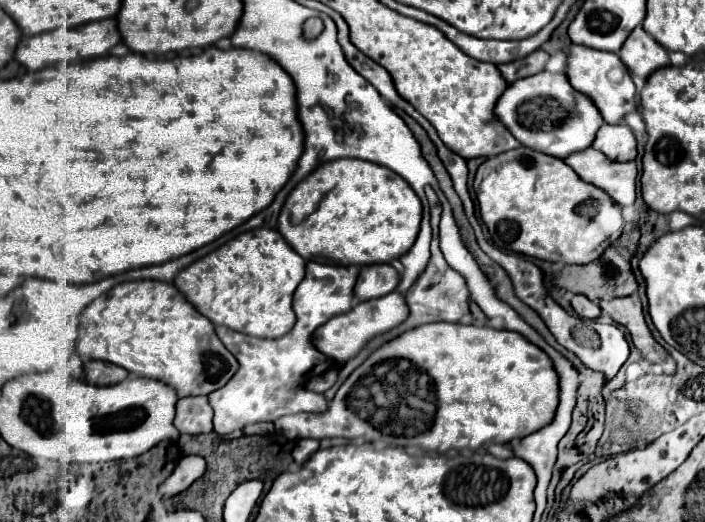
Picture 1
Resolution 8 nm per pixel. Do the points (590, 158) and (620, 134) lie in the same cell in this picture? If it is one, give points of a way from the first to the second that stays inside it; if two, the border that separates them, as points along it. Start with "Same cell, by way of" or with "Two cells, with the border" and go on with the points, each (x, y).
Two cells, with the border (592, 146), (599, 152), (604, 153), (604, 155), (606, 155), (606, 157), (608, 157), (608, 159), (611, 159), (612, 161), (628, 162), (634, 160)

